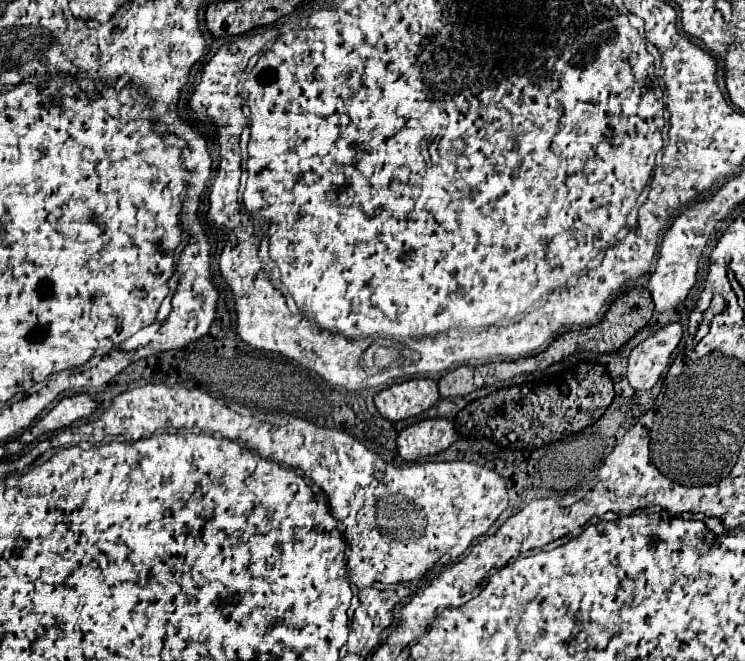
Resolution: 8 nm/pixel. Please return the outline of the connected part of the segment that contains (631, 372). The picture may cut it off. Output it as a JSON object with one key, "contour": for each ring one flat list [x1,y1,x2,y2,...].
{"contour":[[668,323,668,325,660,327,648,339,638,343,630,351,630,355,628,355,628,381,634,389,640,391,640,389,652,389,654,387,654,383,660,379,660,373,668,367,668,357,676,349,680,337,682,337,682,325,680,323]]}

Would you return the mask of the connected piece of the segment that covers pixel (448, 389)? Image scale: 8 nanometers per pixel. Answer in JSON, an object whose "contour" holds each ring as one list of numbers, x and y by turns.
{"contour":[[458,367,446,375,440,377,438,389,442,397,456,397,456,395,466,395,474,391,474,381,472,381,474,369,472,367]]}

